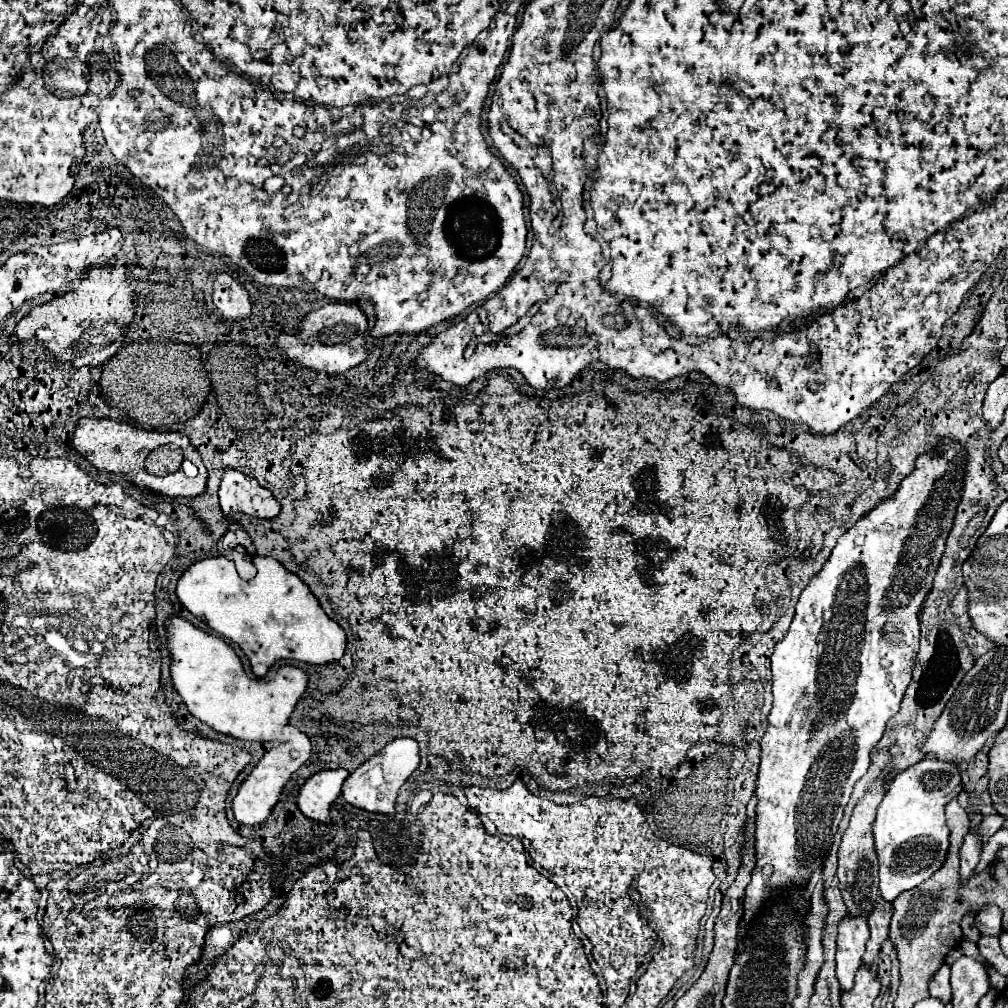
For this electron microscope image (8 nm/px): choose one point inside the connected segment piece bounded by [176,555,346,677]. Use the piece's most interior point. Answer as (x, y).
(273, 616)

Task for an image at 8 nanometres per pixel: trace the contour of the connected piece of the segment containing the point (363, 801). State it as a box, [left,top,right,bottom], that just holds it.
[342,737,420,813]

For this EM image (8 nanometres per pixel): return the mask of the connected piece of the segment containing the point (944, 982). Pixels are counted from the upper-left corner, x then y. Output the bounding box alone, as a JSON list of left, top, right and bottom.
[928,963,952,1003]

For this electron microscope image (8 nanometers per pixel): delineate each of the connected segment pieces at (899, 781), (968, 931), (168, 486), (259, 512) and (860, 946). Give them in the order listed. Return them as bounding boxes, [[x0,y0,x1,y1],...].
[[872,759,960,901],[960,911,980,942],[130,439,206,497],[220,467,280,519],[836,917,868,991]]

